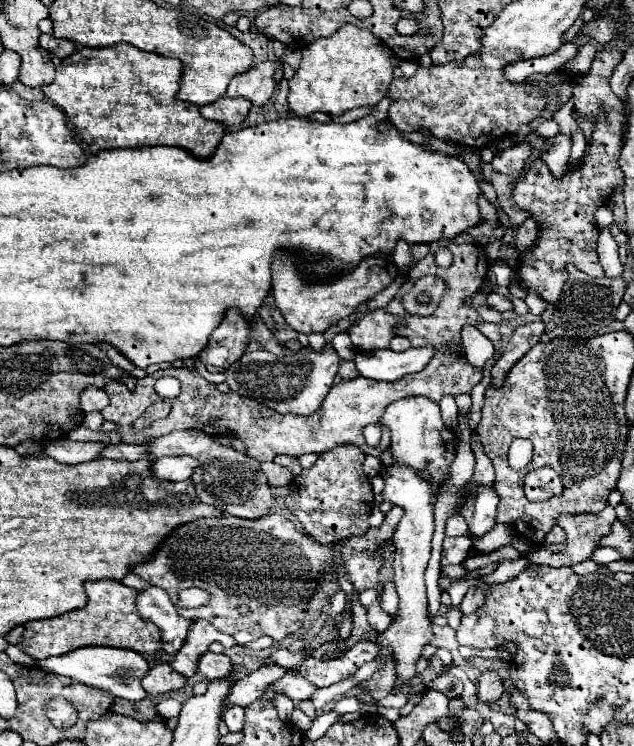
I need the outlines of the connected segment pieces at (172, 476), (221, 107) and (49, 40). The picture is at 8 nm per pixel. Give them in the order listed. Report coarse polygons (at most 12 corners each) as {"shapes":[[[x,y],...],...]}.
{"shapes":[[[162,457],[154,475],[164,481],[190,479],[196,469],[192,457]],[[222,97],[200,107],[200,115],[226,127],[244,123],[252,105]],[[40,35],[40,47],[64,59],[76,45],[52,35]]]}

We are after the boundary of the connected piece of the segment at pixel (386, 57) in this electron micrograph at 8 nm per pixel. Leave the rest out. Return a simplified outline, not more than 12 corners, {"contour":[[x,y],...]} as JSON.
{"contour":[[344,25],[302,51],[290,111],[342,115],[386,97],[400,59]]}

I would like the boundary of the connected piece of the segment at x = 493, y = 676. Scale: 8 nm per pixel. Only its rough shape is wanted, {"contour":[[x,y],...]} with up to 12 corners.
{"contour":[[496,671],[482,673],[476,697],[482,703],[494,703],[502,697]]}

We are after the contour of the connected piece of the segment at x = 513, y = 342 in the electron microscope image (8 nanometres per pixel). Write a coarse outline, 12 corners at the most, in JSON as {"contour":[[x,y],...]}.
{"contour":[[542,321],[520,325],[508,339],[492,375],[504,377],[532,345],[540,343]]}

